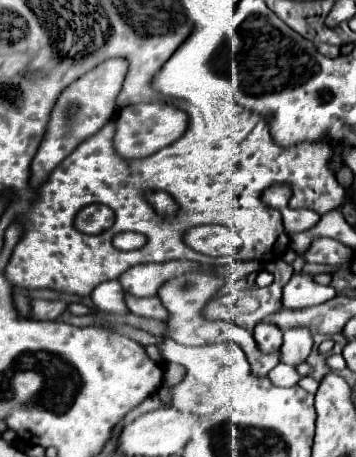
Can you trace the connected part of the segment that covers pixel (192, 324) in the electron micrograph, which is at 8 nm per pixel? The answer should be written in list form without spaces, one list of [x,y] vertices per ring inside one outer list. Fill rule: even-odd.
[[[188,272],[188,274],[182,274],[182,276],[176,276],[176,278],[168,280],[158,290],[158,298],[160,298],[160,302],[166,306],[166,310],[170,314],[170,318],[166,322],[166,336],[172,338],[174,342],[186,344],[186,346],[204,346],[204,344],[216,344],[216,342],[236,342],[244,350],[244,354],[248,356],[252,372],[256,376],[266,376],[274,366],[280,364],[280,352],[266,354],[266,352],[258,350],[252,332],[242,328],[242,326],[236,326],[232,322],[202,318],[202,308],[218,292],[218,288],[222,288],[224,284],[226,284],[226,280],[222,276],[212,276],[212,274],[206,274],[206,272]]]

